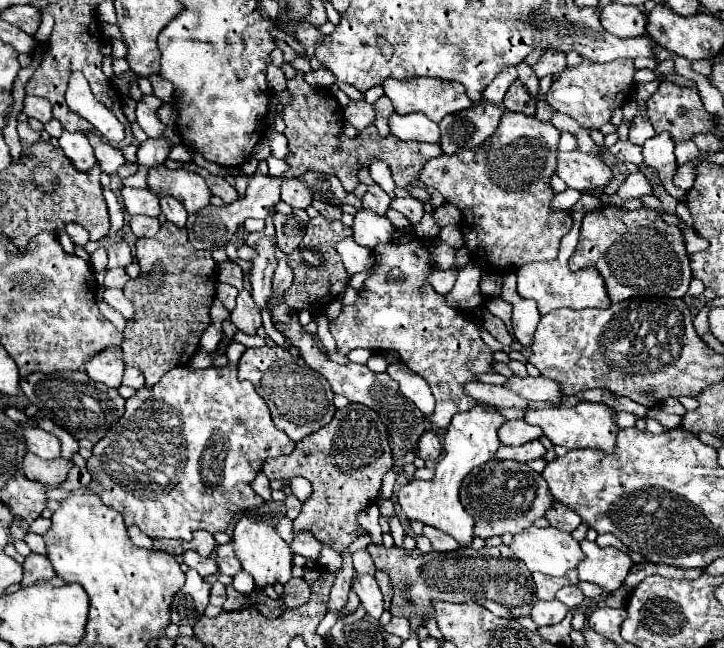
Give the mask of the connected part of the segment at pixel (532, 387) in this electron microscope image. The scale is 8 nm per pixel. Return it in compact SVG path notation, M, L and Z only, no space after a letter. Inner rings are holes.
M511 376L505 384L505 388L511 388L513 392L525 396L531 402L559 402L561 400L561 390L559 384L555 380L543 378L543 376L527 376L527 378L519 378L519 376Z

